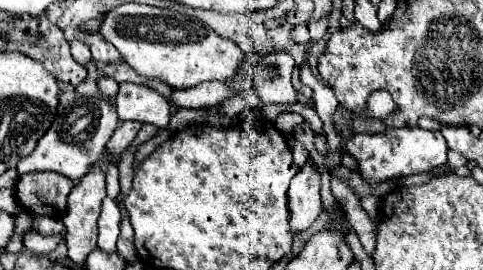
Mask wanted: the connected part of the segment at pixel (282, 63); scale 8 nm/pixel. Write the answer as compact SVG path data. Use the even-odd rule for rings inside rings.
M287 52L265 54L259 66L251 66L251 58L247 56L237 76L249 74L255 80L255 88L259 90L263 104L297 102L295 88L291 84L293 66L295 66L295 60Z

